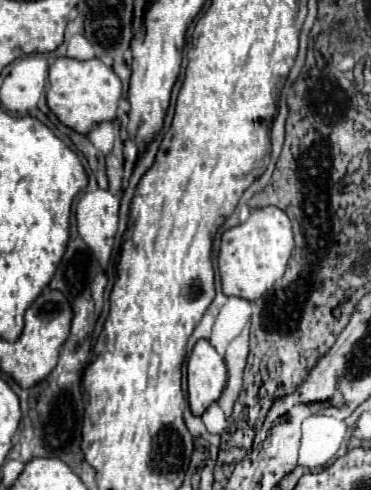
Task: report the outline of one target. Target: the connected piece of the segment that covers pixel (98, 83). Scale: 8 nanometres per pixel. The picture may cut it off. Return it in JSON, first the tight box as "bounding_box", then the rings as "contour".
{"bounding_box":[46,57,122,135],"contour":[[[60,57],[50,67],[48,81],[50,81],[50,87],[46,93],[48,107],[70,129],[86,135],[92,129],[92,125],[116,119],[122,83],[118,75],[112,71],[112,67],[106,67],[100,59],[94,57],[88,61],[78,61],[70,57]]]}

